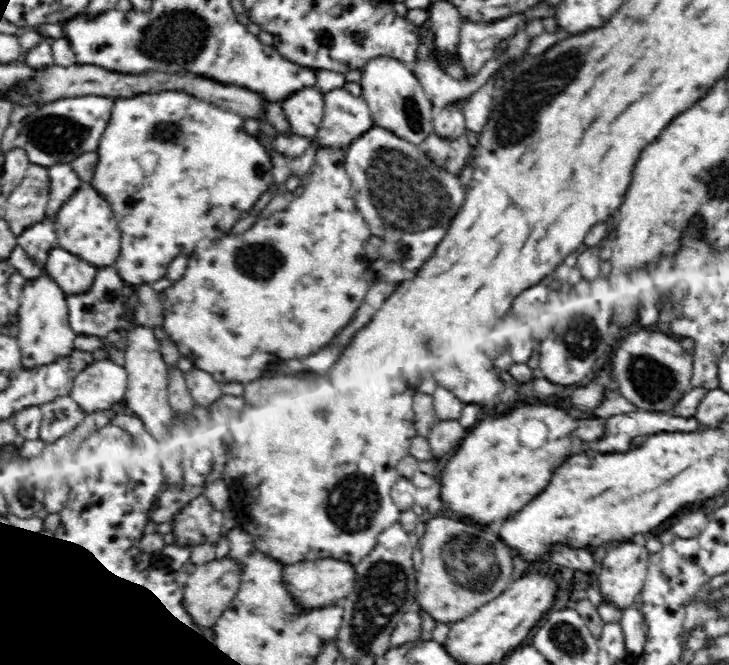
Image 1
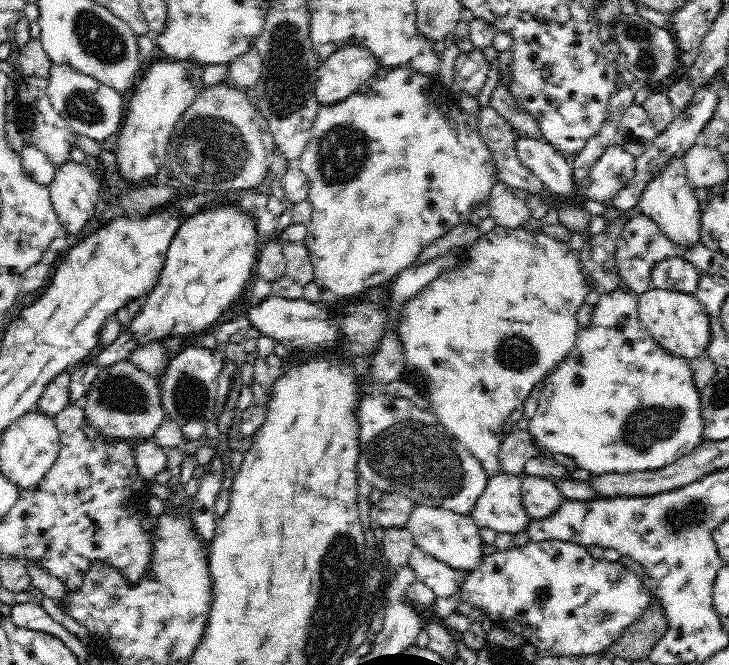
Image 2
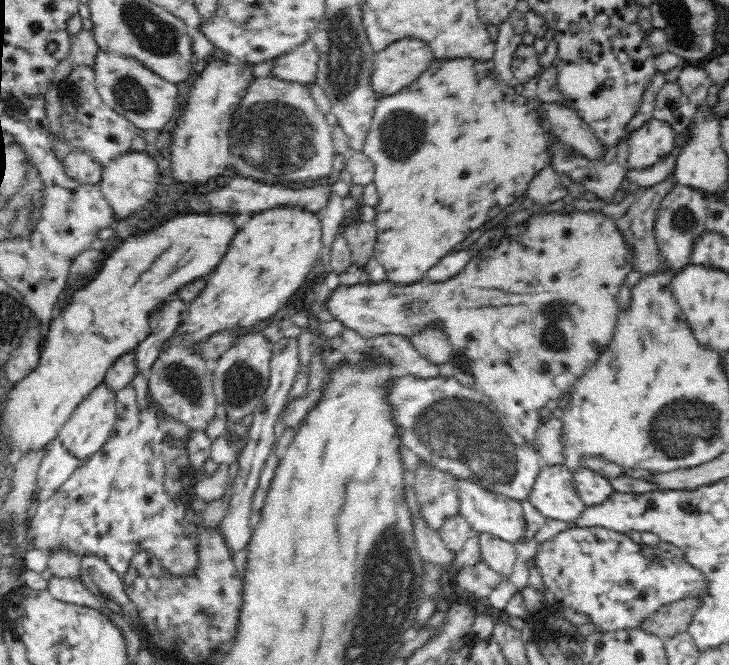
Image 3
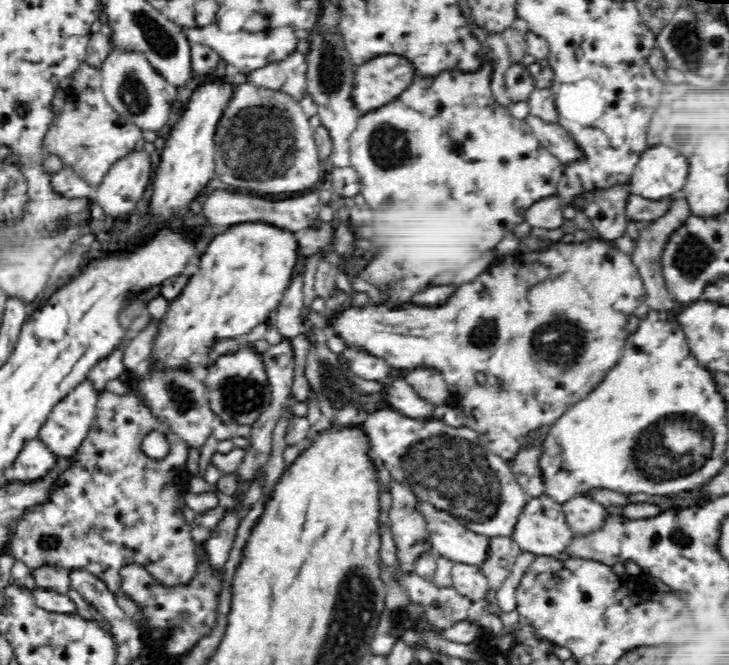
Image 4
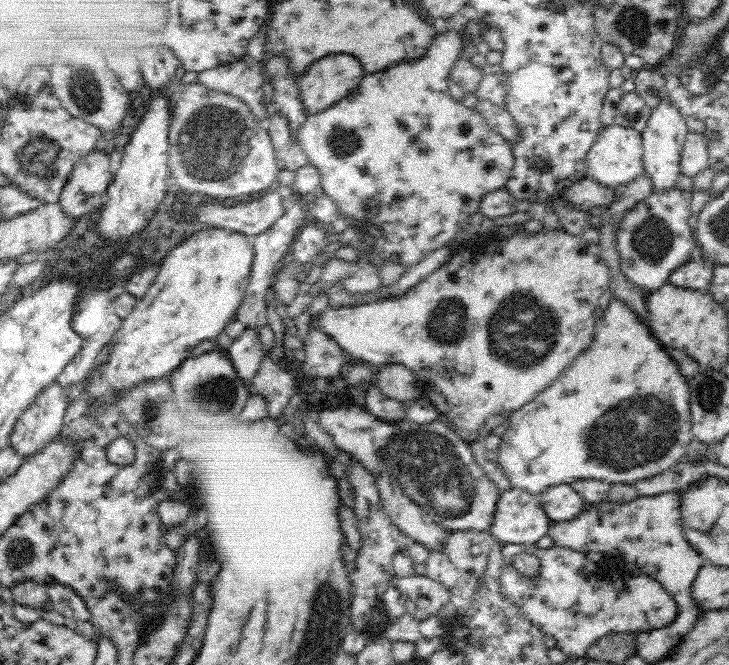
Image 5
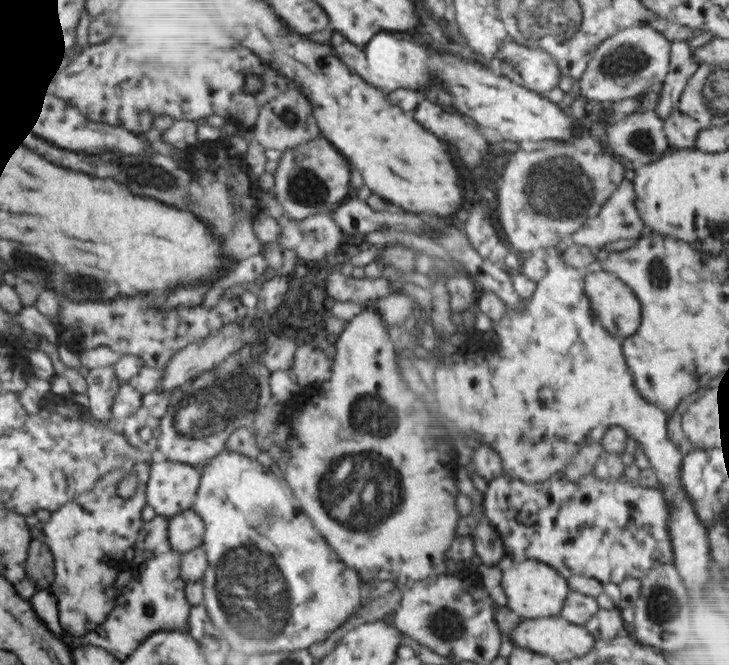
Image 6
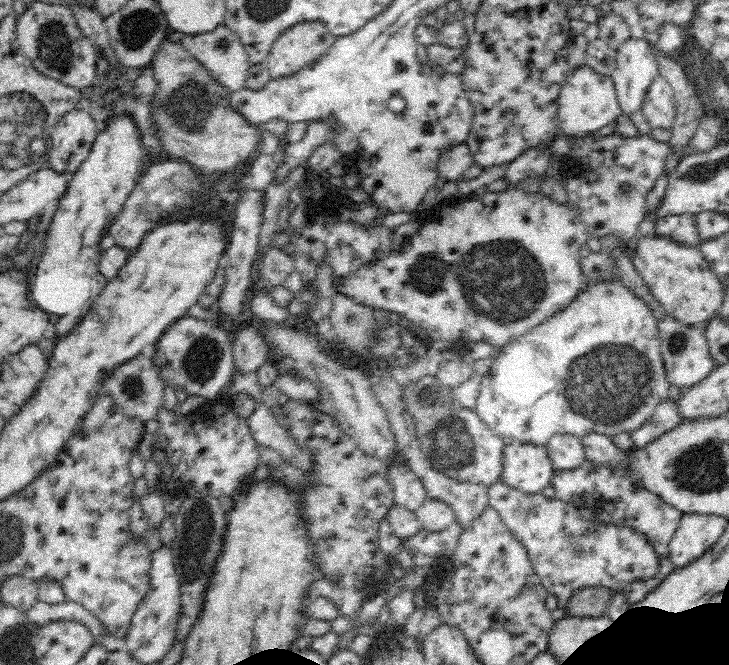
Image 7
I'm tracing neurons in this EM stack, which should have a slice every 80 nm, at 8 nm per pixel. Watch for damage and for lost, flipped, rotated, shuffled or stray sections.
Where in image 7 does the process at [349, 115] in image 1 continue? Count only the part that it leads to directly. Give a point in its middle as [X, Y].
[530, 469]

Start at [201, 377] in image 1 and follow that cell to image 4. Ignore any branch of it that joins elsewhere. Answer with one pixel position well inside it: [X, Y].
[548, 214]

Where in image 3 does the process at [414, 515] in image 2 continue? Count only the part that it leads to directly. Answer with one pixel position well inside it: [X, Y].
[490, 513]

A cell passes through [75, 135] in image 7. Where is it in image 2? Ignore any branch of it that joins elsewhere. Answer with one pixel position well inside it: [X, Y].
[77, 188]

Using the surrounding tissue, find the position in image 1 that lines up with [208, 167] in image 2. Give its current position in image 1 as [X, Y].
[480, 548]

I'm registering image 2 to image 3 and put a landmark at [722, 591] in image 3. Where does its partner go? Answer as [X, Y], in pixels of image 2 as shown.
[682, 616]

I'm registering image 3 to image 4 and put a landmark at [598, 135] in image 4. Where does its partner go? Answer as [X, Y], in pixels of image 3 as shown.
[594, 110]

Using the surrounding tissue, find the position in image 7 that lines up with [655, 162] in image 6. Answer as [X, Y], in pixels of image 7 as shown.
[154, 14]

